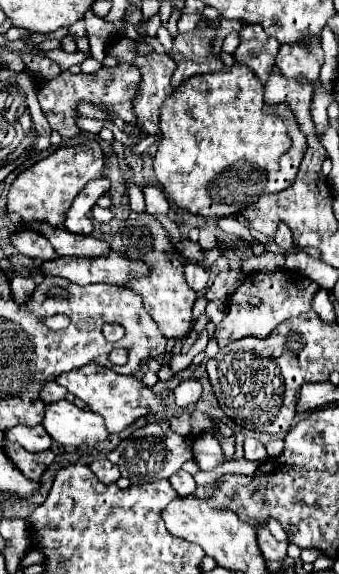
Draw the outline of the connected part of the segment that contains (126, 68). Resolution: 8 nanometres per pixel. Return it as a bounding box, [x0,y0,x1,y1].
[37,64,141,138]

